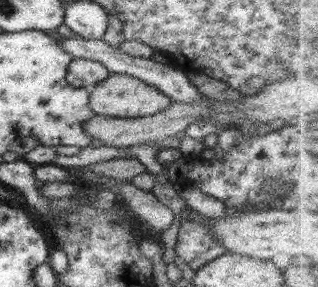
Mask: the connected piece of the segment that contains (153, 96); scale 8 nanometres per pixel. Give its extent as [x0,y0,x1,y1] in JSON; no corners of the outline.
[90,74,172,117]

